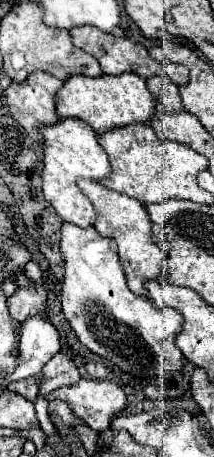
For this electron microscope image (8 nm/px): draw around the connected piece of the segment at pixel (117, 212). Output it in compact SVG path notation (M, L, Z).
M78 182L80 188L84 190L84 194L92 200L96 212L98 212L98 220L94 224L94 228L116 240L118 244L118 256L122 262L122 268L126 272L128 278L128 286L134 294L148 298L148 290L144 286L146 280L160 280L160 274L164 274L164 252L158 248L158 244L154 242L154 230L152 230L152 220L148 218L148 210L134 198L124 196L120 192L114 192L106 186L102 186L100 182Z

